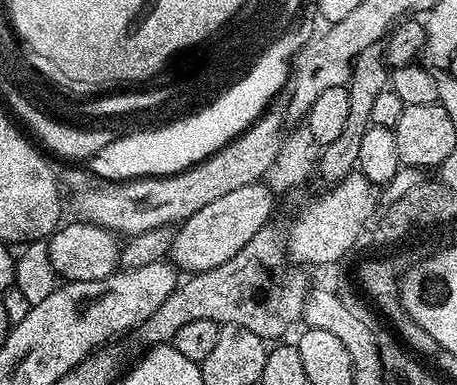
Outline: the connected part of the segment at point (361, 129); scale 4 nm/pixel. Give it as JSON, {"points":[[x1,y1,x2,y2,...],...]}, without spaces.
{"points":[[379,43,371,44,367,49,356,56,351,67,351,78,347,92,349,93,349,117,345,121,343,130,333,141,329,141,317,159,317,175,324,179,324,184,334,185,339,180,352,174,357,164,357,152,361,149,361,140,364,139,368,127,372,126,371,114,377,97,388,90,389,68,385,58,385,51]]}

